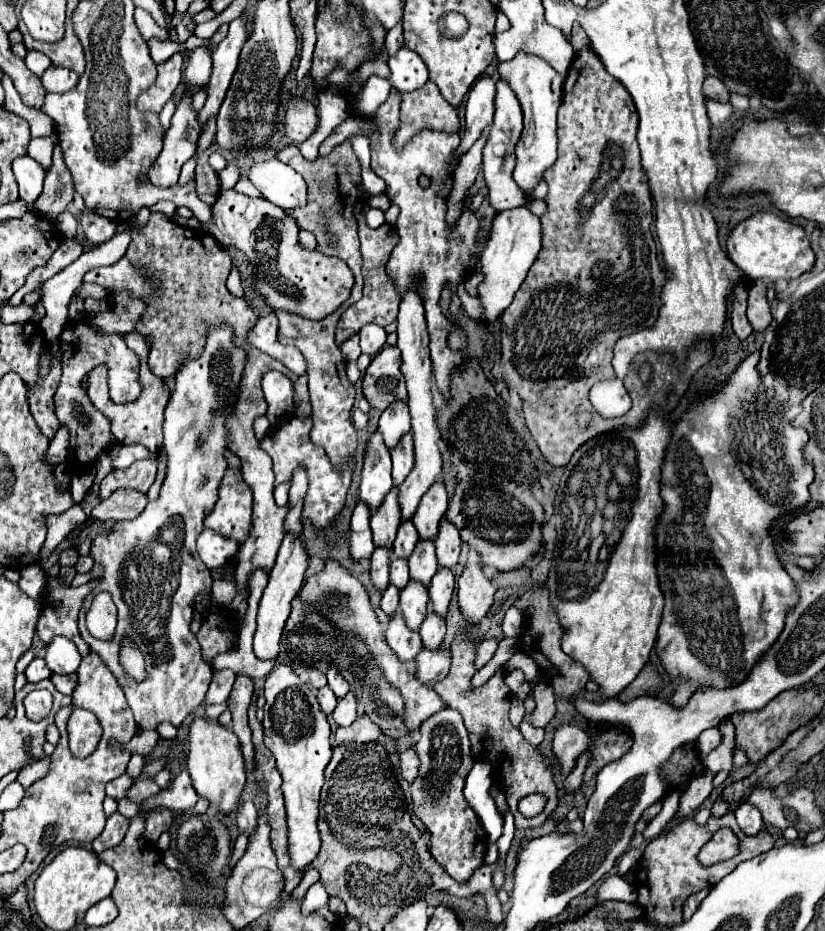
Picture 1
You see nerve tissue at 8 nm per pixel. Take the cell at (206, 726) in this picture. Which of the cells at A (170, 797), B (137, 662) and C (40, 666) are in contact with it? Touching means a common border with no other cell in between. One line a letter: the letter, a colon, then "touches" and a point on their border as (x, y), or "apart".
A: touches (191, 782)
B: apart
C: apart

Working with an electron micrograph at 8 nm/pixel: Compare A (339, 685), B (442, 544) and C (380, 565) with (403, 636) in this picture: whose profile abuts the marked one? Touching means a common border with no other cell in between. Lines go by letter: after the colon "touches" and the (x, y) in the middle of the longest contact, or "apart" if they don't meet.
A: apart
B: apart
C: apart

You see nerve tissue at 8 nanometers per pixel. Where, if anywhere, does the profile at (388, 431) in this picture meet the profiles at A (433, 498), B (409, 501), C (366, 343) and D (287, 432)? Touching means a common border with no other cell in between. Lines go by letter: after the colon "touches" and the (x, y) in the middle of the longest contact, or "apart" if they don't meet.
A: apart
B: touches (409, 413)
C: apart
D: apart

